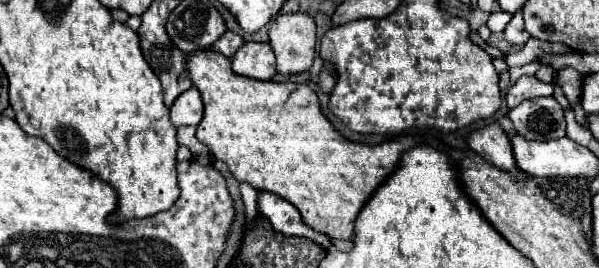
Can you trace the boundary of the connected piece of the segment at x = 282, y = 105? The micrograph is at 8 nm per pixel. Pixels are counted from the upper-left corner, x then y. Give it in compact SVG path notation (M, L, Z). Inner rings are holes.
M213 49L191 51L191 55L187 55L185 69L191 83L199 89L205 105L197 137L209 147L211 155L217 161L223 161L239 183L249 183L257 191L269 191L293 203L309 227L327 233L331 239L353 237L353 223L363 201L367 201L383 179L395 171L401 153L417 143L413 137L385 141L377 147L351 143L331 127L319 109L317 95L307 85L293 81L257 81L235 75L231 59L221 57L221 53L215 53Z

